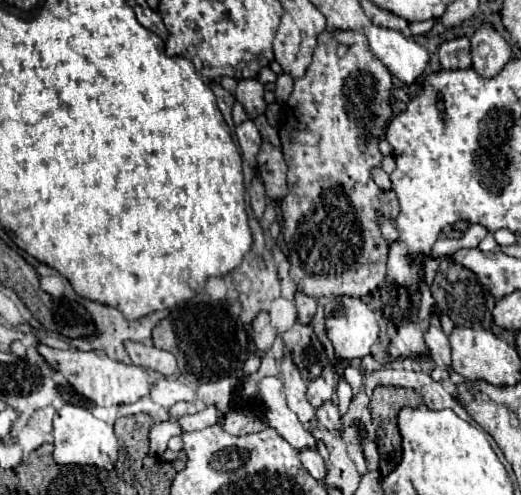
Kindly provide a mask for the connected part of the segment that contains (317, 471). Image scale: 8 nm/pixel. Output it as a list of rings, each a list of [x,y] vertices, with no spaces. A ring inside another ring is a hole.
[[[299,449],[297,451],[303,467],[315,477],[315,479],[323,479],[325,477],[325,465],[323,465],[323,459],[321,455],[315,451],[315,449]]]

